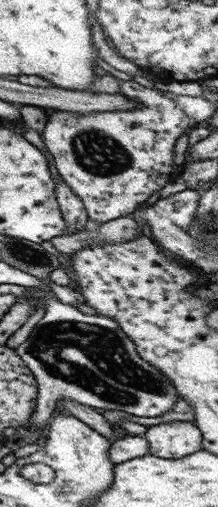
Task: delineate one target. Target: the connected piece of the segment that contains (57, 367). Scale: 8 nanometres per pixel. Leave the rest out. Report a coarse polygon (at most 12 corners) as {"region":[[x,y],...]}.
{"region":[[40,286],[16,352],[38,384],[27,429],[58,400],[156,418],[176,385],[112,318]]}

